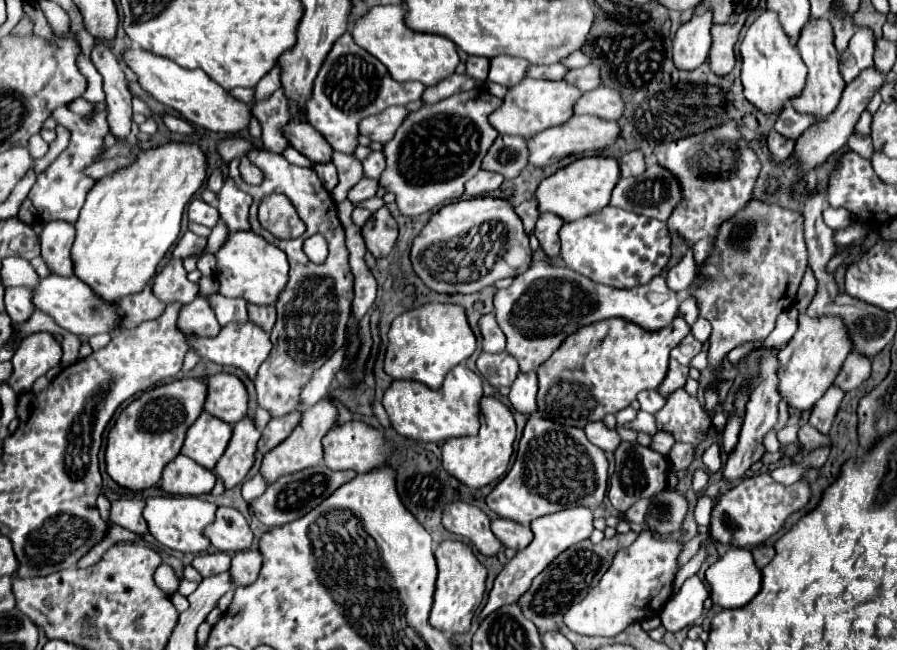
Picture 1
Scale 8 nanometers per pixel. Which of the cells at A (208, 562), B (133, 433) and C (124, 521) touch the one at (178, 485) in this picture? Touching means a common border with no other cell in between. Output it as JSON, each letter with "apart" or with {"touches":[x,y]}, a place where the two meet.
{"A":"apart","B":{"touches":[165,466]},"C":"apart"}

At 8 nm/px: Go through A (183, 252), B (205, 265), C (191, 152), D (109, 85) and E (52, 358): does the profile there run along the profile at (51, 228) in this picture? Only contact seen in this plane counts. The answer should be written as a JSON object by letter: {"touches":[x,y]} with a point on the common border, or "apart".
{"A":"apart","B":"apart","C":{"touches":[71,248]},"D":"apart","E":"apart"}

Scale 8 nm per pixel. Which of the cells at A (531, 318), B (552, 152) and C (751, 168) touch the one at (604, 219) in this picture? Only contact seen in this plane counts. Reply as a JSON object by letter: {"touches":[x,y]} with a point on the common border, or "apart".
{"A":{"touches":[609,284]},"B":"apart","C":{"touches":[668,230]}}

